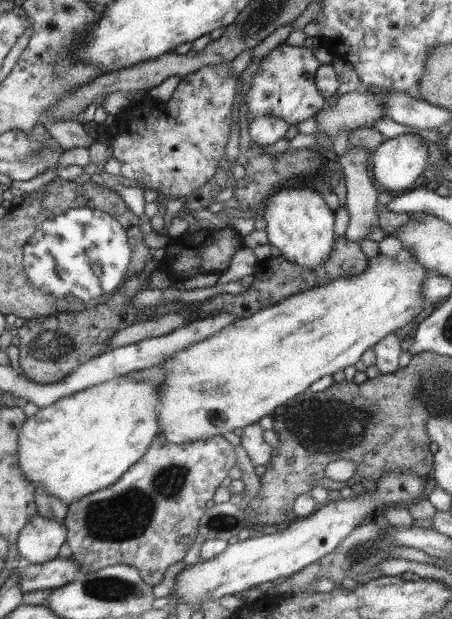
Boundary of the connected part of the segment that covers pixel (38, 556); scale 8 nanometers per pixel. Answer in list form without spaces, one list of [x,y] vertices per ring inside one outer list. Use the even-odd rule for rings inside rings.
[[[38,514],[24,527],[17,539],[17,549],[22,563],[44,564],[54,560],[61,545],[66,542],[66,529],[63,521],[43,519]]]

